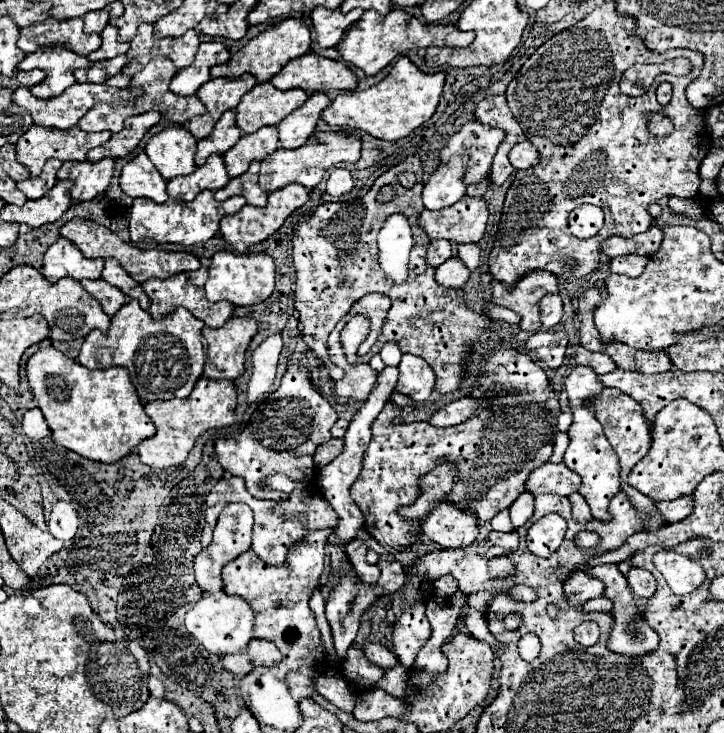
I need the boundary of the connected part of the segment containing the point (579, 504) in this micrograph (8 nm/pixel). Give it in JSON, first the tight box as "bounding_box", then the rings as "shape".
{"bounding_box":[568,492,592,522],"shape":[[[572,492],[568,498],[570,498],[570,502],[572,502],[572,518],[574,518],[576,522],[588,522],[588,520],[592,520],[590,508],[588,508],[586,500],[584,500],[578,492]]]}

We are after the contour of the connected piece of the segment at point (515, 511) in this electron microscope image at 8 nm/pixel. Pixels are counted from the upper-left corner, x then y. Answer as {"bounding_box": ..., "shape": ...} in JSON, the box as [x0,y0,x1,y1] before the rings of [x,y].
{"bounding_box":[510,492,534,528],"shape":[[[524,492],[518,496],[518,500],[510,506],[510,518],[514,528],[524,526],[534,514],[534,496],[530,492]]]}

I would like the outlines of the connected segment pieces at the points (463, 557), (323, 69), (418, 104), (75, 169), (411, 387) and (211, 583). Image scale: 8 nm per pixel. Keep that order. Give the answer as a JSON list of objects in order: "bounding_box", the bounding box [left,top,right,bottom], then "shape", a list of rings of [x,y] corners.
[{"bounding_box":[412,546,504,594],"shape":[[[490,546],[484,554],[466,552],[461,548],[434,550],[422,558],[418,558],[412,566],[420,578],[440,578],[444,574],[454,576],[460,592],[472,594],[486,590],[486,582],[496,582],[488,576],[488,560],[494,556],[504,556],[504,550],[498,546]]]},{"bounding_box":[272,52,358,94],"shape":[[[314,52],[290,60],[272,80],[278,90],[302,88],[308,94],[324,90],[354,90],[358,84],[356,74],[344,64]]]},{"bounding_box":[322,56,444,140],"shape":[[[406,56],[394,64],[392,72],[372,88],[364,92],[342,92],[336,100],[322,112],[322,118],[330,126],[342,128],[356,128],[364,130],[374,138],[380,140],[400,140],[412,134],[418,126],[422,126],[434,112],[444,88],[444,72],[438,74],[424,74],[418,70]]]},{"bounding_box":[58,158,114,200],"shape":[[[102,158],[98,162],[64,162],[58,170],[58,180],[72,182],[74,200],[92,200],[102,194],[114,174],[114,160]]]},{"bounding_box":[396,354,436,402],"shape":[[[404,354],[398,370],[400,373],[396,392],[406,394],[414,402],[422,402],[432,394],[436,378],[434,378],[432,368],[424,360],[412,354]]]},{"bounding_box":[194,504,254,592],"shape":[[[228,504],[216,524],[214,530],[214,540],[208,548],[204,548],[196,560],[194,560],[194,572],[196,572],[196,582],[202,588],[202,592],[220,592],[224,588],[222,584],[222,568],[230,562],[236,560],[236,556],[244,554],[246,550],[250,550],[252,546],[252,526],[254,526],[254,518],[252,518],[252,510],[246,504]]]}]

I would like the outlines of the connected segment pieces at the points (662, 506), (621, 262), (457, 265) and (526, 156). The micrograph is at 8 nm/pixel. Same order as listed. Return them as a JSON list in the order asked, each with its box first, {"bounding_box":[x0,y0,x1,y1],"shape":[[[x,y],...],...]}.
[{"bounding_box":[656,496,692,524],"shape":[[[684,496],[672,502],[658,502],[656,508],[660,512],[660,516],[664,516],[664,524],[674,524],[684,520],[690,512],[692,512],[692,496]]]},{"bounding_box":[610,254,648,278],"shape":[[[634,254],[616,256],[610,260],[610,270],[614,274],[626,274],[626,276],[636,278],[636,276],[640,276],[640,272],[644,272],[646,262],[648,262],[648,258],[644,258],[644,256],[634,256]]]},{"bounding_box":[436,256,470,288],"shape":[[[458,256],[446,260],[440,268],[436,268],[436,282],[446,288],[460,288],[470,278],[470,270]]]},{"bounding_box":[510,140,542,170],"shape":[[[528,140],[516,144],[516,146],[510,150],[510,162],[512,162],[512,166],[514,166],[516,170],[528,170],[528,168],[540,164],[540,160],[542,160],[542,158],[540,158],[538,150],[536,150],[534,144],[528,142]]]}]

